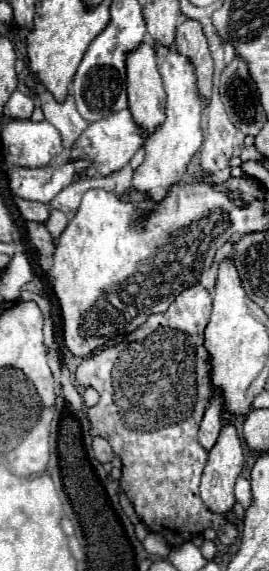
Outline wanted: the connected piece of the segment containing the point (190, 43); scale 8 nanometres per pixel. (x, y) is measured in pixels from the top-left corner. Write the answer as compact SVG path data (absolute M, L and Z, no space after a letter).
M186 18L176 32L176 46L180 50L180 54L192 58L192 64L196 66L196 76L198 76L198 86L200 86L200 94L204 98L210 98L210 90L212 90L212 72L214 72L214 64L212 64L212 56L208 50L208 42L202 30L202 24L198 20Z

